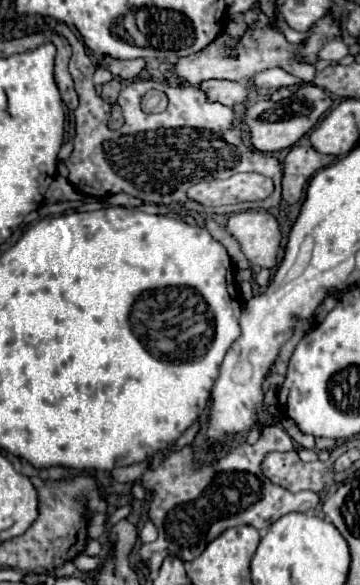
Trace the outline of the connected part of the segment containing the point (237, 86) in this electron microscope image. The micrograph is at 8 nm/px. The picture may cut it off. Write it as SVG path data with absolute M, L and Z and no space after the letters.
M205 80L199 84L201 90L207 92L209 100L217 100L225 106L237 106L247 100L251 88L241 82L231 82L231 80Z

